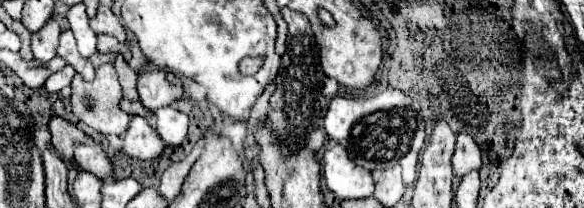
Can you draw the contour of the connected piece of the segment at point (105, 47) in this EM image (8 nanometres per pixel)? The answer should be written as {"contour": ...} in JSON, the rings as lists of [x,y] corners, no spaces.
{"contour":[[[97,35],[97,37],[99,37],[99,45],[97,45],[99,53],[121,53],[127,61],[131,59],[131,51],[125,43],[119,43],[115,37],[109,35]]]}

